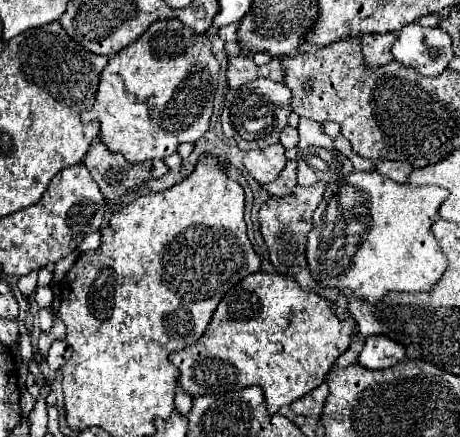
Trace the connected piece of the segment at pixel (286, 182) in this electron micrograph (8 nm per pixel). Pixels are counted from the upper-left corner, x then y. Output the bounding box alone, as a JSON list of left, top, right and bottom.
[264,160,298,196]

